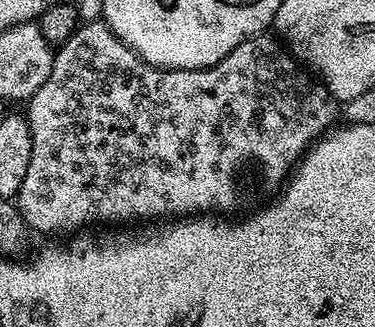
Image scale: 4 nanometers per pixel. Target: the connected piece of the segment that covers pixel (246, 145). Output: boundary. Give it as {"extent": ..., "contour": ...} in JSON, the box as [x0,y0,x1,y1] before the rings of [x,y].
{"extent":[16,21,340,236],"contour":[[[83,21],[77,32],[57,47],[48,80],[40,84],[40,92],[28,99],[24,110],[32,136],[32,158],[28,160],[28,172],[24,176],[24,184],[20,184],[16,205],[27,227],[31,231],[39,230],[42,234],[74,236],[83,228],[94,228],[90,226],[97,222],[142,224],[147,220],[177,220],[187,216],[206,216],[211,212],[218,216],[234,216],[277,195],[307,150],[337,123],[334,121],[340,118],[340,106],[330,95],[328,88],[317,77],[307,73],[277,37],[266,37],[270,36],[244,40],[239,46],[232,48],[232,52],[224,56],[224,60],[203,70],[162,70],[159,66],[148,64],[135,50],[128,48],[109,30],[105,22]]]}

